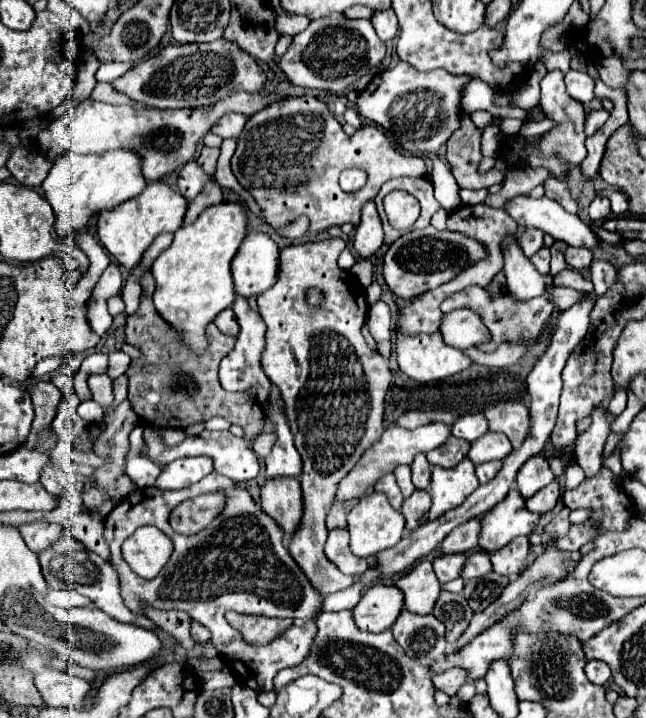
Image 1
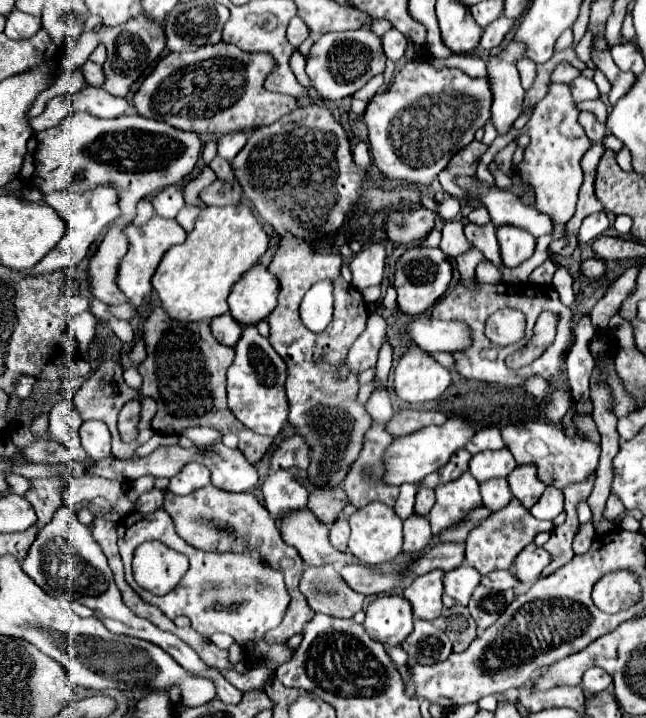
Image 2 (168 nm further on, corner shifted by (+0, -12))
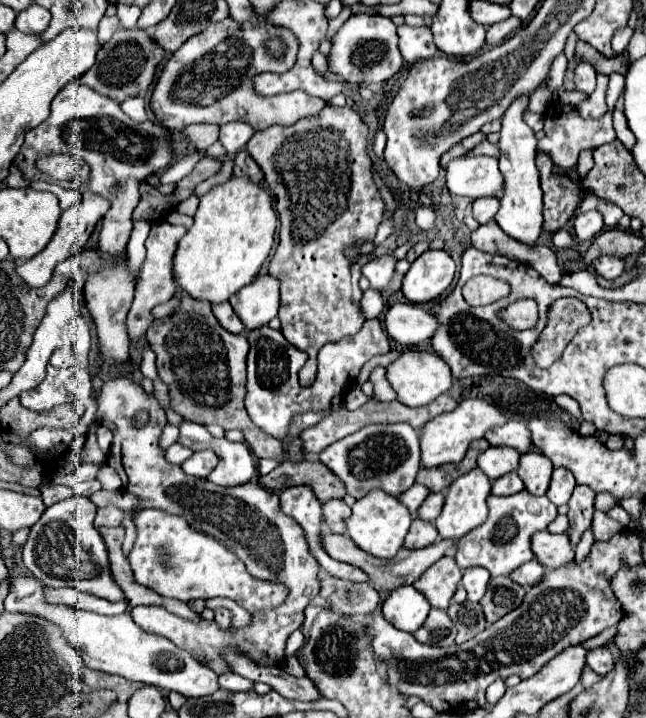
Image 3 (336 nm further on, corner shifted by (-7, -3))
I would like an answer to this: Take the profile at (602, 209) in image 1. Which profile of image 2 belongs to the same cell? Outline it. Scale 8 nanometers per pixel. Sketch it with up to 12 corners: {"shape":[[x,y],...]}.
{"shape":[[605,212],[587,216],[579,242],[599,238],[611,226]]}

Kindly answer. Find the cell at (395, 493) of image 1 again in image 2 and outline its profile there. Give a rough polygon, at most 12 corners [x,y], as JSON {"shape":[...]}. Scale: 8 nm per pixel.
{"shape":[[365,436],[361,456],[343,484],[349,502],[395,506],[397,486],[379,482],[387,444]]}

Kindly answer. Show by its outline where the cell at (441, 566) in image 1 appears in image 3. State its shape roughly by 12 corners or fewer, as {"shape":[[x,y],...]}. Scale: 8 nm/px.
{"shape":[[482,567],[464,571],[462,587],[468,601],[478,603],[490,575]]}

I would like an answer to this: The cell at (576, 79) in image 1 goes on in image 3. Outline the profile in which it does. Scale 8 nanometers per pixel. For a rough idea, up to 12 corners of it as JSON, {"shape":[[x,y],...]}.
{"shape":[[590,63],[574,69],[574,85],[590,95],[596,87],[596,71]]}

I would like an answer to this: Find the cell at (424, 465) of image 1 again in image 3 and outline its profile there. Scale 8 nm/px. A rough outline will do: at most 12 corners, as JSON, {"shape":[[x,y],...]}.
{"shape":[[430,493],[418,517],[432,523],[440,515],[444,495]]}

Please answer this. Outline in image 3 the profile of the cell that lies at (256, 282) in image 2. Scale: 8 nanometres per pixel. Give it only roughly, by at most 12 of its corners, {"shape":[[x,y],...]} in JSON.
{"shape":[[256,277],[230,297],[246,331],[280,307],[280,281]]}

